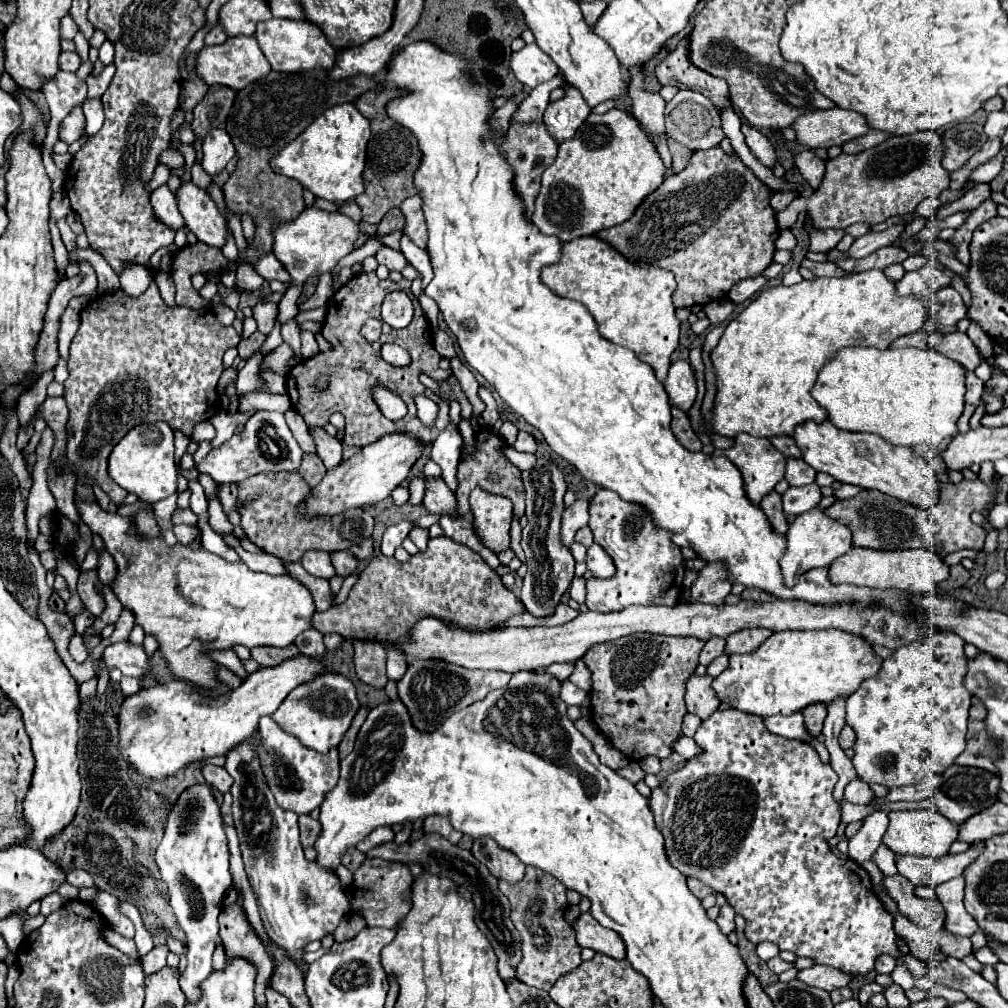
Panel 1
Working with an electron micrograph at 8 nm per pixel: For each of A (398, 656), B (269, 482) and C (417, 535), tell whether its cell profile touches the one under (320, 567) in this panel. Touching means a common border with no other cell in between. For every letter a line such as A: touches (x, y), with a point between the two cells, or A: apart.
A: apart
B: touches (313, 549)
C: apart

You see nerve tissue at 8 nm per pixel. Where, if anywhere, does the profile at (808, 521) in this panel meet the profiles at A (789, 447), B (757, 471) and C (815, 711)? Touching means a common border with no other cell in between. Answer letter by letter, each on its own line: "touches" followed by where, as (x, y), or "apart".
A: apart
B: apart
C: apart

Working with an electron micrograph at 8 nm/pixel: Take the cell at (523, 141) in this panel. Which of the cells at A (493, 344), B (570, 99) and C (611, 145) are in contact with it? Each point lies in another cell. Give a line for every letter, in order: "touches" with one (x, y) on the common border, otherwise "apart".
A: touches (514, 177)
B: touches (549, 134)
C: touches (540, 180)

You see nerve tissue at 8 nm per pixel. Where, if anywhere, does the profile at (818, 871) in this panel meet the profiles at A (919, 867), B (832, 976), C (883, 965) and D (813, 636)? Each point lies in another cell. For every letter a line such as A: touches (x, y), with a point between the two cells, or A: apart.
A: apart
B: touches (837, 968)
C: touches (883, 953)
D: touches (748, 713)

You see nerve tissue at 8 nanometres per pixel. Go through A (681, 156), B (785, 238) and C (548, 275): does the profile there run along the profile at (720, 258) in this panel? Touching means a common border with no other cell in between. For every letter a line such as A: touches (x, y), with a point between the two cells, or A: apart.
A: touches (686, 165)
B: touches (776, 239)
C: touches (641, 267)

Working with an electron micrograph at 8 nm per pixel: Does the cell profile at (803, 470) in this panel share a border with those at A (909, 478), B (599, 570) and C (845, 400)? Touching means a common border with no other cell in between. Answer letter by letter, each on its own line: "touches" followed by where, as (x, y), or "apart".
A: touches (809, 464)
B: apart
C: apart

